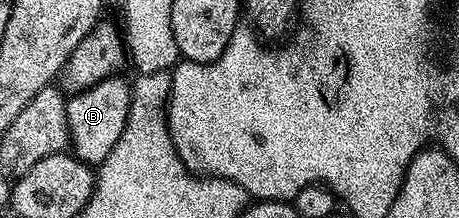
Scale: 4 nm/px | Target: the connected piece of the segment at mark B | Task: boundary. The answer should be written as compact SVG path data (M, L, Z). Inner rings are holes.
M123 75L107 76L102 82L90 86L84 92L78 92L67 97L64 109L68 123L68 138L70 141L71 155L89 166L99 166L114 148L114 142L122 136L122 130L128 117L128 106L132 101L129 81L123 80Z

